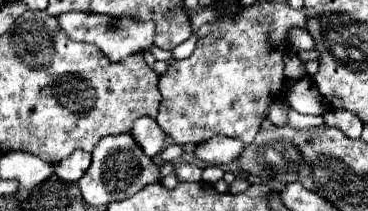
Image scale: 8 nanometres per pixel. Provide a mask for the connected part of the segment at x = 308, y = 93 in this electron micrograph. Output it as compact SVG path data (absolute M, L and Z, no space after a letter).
M309 77L297 81L291 91L287 93L287 103L297 111L297 113L307 113L307 115L323 115L325 107L321 101L321 93L317 93L317 87Z

